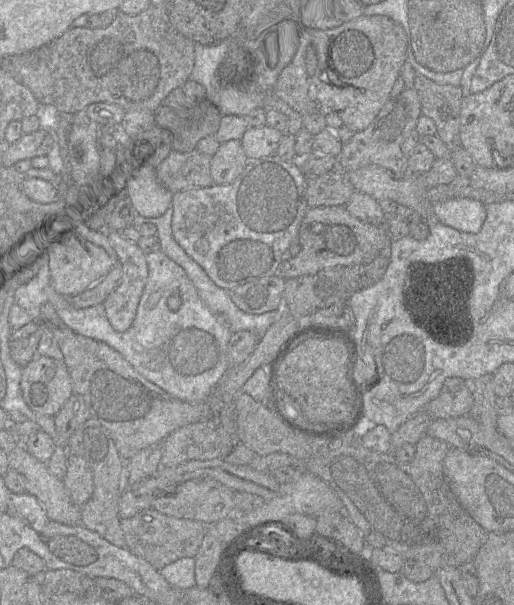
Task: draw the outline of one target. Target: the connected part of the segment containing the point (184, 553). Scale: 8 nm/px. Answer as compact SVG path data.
M152 508L141 511L130 518L123 518L120 524L126 547L157 570L183 557L194 558L206 534L206 525L202 522L174 518Z

